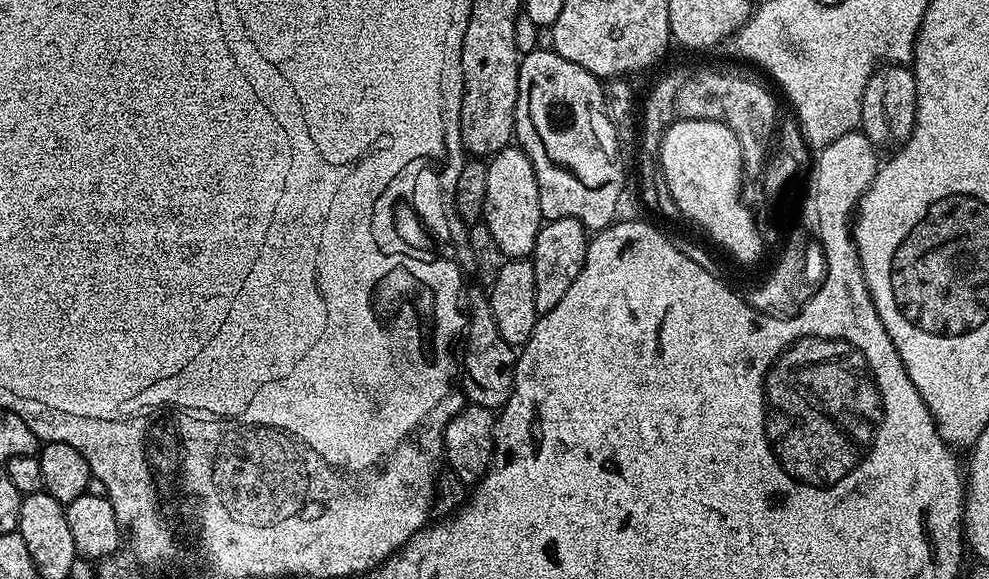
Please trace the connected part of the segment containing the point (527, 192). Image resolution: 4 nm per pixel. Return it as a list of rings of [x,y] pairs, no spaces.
[[[509,146],[496,153],[487,161],[488,173],[482,186],[484,192],[484,216],[482,223],[490,230],[498,250],[505,258],[523,260],[531,257],[534,242],[542,227],[540,199],[538,198],[538,178],[534,166],[524,149]]]

